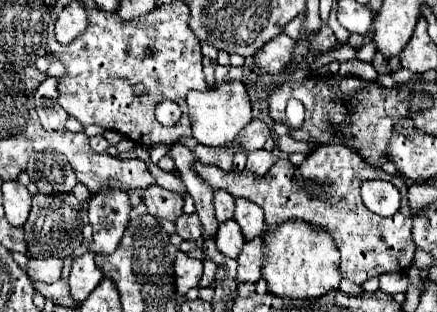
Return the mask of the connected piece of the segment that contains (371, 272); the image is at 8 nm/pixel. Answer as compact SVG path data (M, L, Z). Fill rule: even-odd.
M328 143L316 147L302 165L292 165L288 159L278 159L266 175L254 175L250 171L222 171L214 165L194 163L194 171L210 183L210 187L230 191L234 197L244 197L254 201L264 209L268 231L274 231L278 225L290 219L304 221L308 225L326 229L334 239L340 251L340 271L344 279L350 279L356 285L372 277L380 277L388 271L406 271L412 265L414 257L414 241L412 241L412 213L408 205L408 185L398 175L386 175L378 167L370 167L362 161L362 157L338 143ZM366 179L382 179L390 181L400 189L402 203L400 211L394 217L378 217L360 199L360 185Z

